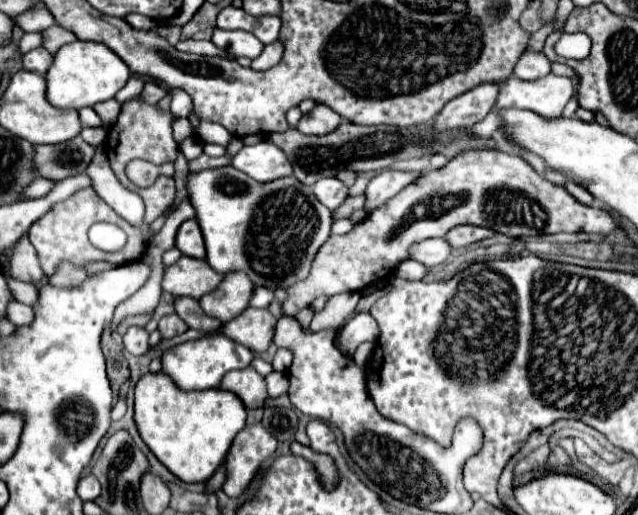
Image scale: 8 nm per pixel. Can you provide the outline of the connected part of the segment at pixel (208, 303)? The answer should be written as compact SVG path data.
M229 272L213 292L205 294L199 300L199 304L207 316L217 318L225 324L247 308L251 292L253 282L245 272Z

